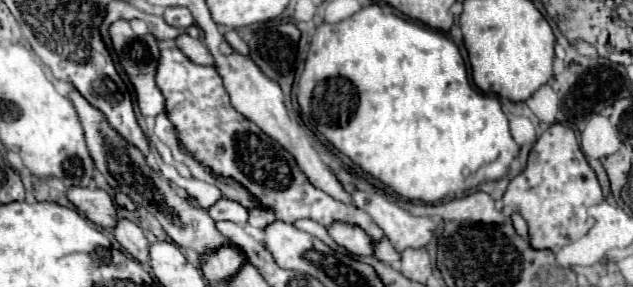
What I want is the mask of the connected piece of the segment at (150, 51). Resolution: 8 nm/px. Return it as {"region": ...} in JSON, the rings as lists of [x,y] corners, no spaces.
{"region":[[[116,21],[110,25],[110,37],[112,37],[112,45],[116,49],[116,55],[124,67],[124,71],[128,73],[134,89],[136,89],[136,95],[138,95],[138,107],[140,107],[140,113],[144,117],[148,115],[160,115],[164,111],[164,95],[160,93],[156,81],[154,81],[154,73],[156,73],[156,61],[158,61],[158,43],[152,35],[146,35],[146,37],[138,37],[134,35],[132,27],[128,21]]]}

